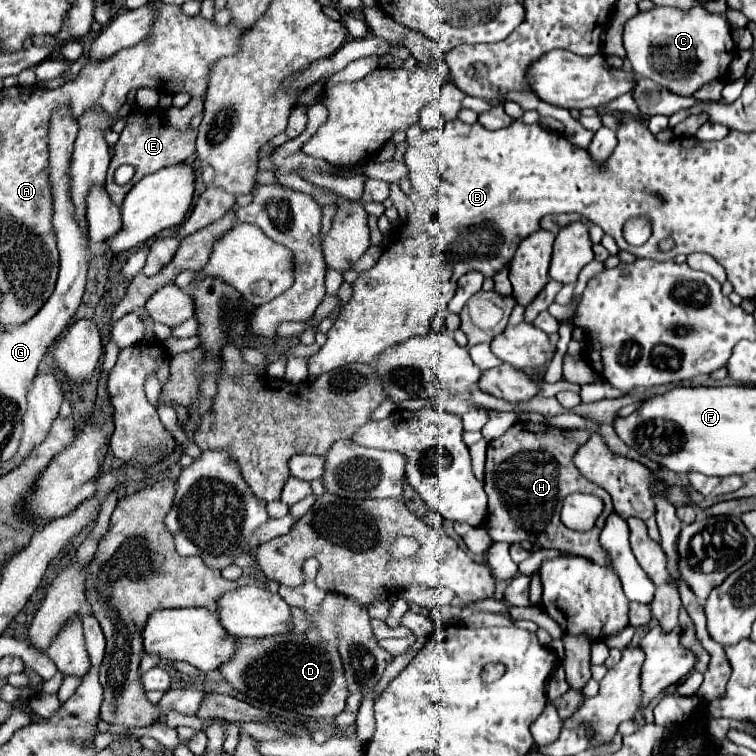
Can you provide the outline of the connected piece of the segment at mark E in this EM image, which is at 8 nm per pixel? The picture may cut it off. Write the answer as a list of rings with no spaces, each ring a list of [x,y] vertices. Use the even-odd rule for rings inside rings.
[[[139,112],[131,122],[127,122],[127,126],[123,128],[121,132],[121,138],[119,142],[115,144],[115,156],[111,158],[111,164],[109,164],[109,170],[107,170],[107,192],[109,196],[113,198],[113,202],[117,206],[121,206],[125,194],[147,174],[151,172],[157,172],[165,166],[173,166],[173,164],[181,164],[185,162],[193,152],[195,152],[195,136],[197,132],[195,130],[187,130],[187,132],[181,132],[177,128],[173,128],[167,118],[163,118],[159,112]],[[121,164],[131,164],[135,166],[135,176],[129,184],[125,186],[119,186],[115,180],[113,180],[113,174],[115,170],[121,166]]]

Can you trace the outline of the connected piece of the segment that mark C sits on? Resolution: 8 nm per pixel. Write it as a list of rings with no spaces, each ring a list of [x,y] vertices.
[[[659,6],[641,12],[625,24],[623,42],[627,60],[639,76],[651,78],[679,96],[691,96],[703,84],[723,78],[735,56],[735,42],[725,18],[705,12],[701,6],[689,12]]]

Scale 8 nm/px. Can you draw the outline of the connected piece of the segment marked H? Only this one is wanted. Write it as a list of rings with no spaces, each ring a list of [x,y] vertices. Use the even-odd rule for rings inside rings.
[[[515,422],[499,440],[493,440],[491,444],[489,444],[489,448],[487,448],[487,466],[485,466],[485,492],[487,492],[487,496],[489,496],[489,518],[491,518],[491,538],[495,540],[495,542],[523,542],[523,540],[527,540],[527,542],[531,542],[531,544],[535,544],[535,546],[539,546],[539,548],[555,548],[555,550],[561,550],[561,552],[569,552],[569,554],[581,554],[581,556],[585,556],[585,558],[589,558],[589,560],[593,560],[593,562],[597,562],[597,564],[605,564],[607,566],[607,552],[597,552],[597,550],[601,550],[601,546],[599,546],[599,532],[601,532],[601,528],[603,528],[603,522],[605,522],[605,518],[607,518],[607,514],[609,512],[613,512],[613,504],[611,504],[611,496],[609,496],[609,492],[607,490],[603,490],[603,488],[599,488],[597,484],[593,484],[591,480],[587,480],[587,478],[583,478],[583,474],[577,470],[577,466],[573,464],[573,454],[587,442],[589,438],[587,438],[587,434],[585,432],[579,432],[579,430],[559,430],[559,428],[555,428],[555,426],[549,426],[549,424],[531,424],[531,422]],[[571,492],[593,492],[595,496],[599,496],[601,500],[603,500],[603,512],[601,512],[601,516],[599,516],[599,522],[591,528],[591,530],[587,530],[587,532],[565,532],[565,526],[561,524],[561,518],[559,518],[559,514],[561,514],[561,502],[563,502],[563,498],[567,496],[567,494],[571,494]]]

